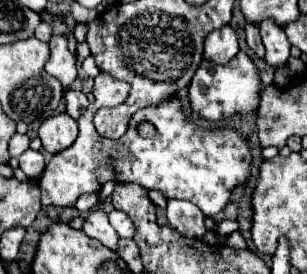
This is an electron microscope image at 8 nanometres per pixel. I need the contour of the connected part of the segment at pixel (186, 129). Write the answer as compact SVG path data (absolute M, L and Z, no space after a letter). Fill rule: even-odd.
M98 73L92 93L94 103L82 113L82 117L78 117L78 139L70 149L54 155L42 173L38 185L42 191L44 207L74 207L80 195L96 193L102 189L104 183L114 181L138 183L146 191L160 191L168 201L186 199L194 203L204 215L214 217L228 205L232 189L250 179L252 153L248 147L248 139L234 129L208 129L190 121L184 115L182 103L176 95L170 97L170 101L162 101L162 105L152 105L134 113L124 137L106 139L100 137L94 129L92 117L100 107L114 107L126 101L126 97L130 95L130 83L118 81L108 73ZM144 121L152 123L156 131L150 139L138 133L138 125Z

